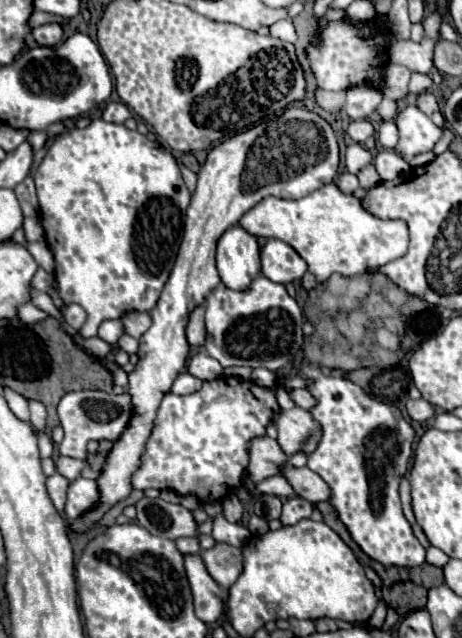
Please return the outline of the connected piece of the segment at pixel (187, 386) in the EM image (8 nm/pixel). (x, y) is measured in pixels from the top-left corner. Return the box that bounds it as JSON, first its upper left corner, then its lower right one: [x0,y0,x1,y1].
[172,371,202,395]

